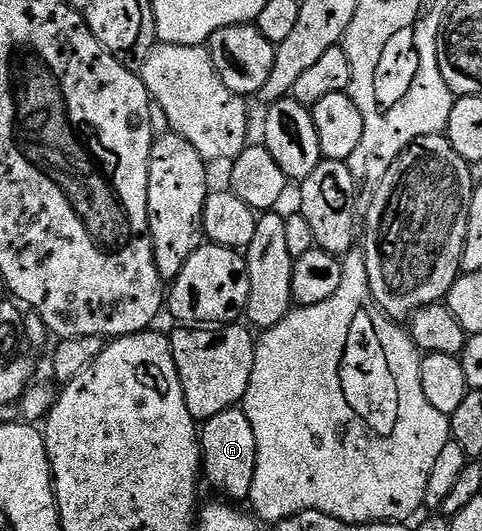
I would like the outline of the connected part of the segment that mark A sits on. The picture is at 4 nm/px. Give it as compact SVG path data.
M242 406L230 407L217 413L217 417L202 420L199 450L206 482L208 479L223 494L220 496L231 501L246 500L250 496L257 465L257 437L253 437L253 425L249 425L249 417L245 417Z

